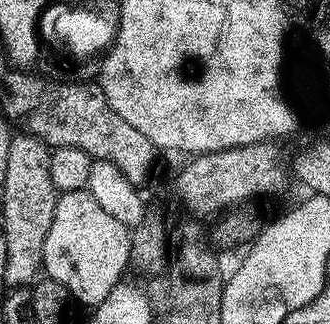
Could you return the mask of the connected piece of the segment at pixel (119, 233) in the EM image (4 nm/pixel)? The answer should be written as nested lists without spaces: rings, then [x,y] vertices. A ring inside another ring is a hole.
[[[86,189],[59,193],[53,223],[50,224],[49,235],[45,238],[42,272],[50,280],[61,283],[68,289],[78,304],[80,301],[86,307],[100,305],[105,295],[109,295],[109,291],[113,291],[113,287],[117,287],[117,283],[124,280],[126,273],[123,272],[131,261],[131,253],[133,257],[133,245],[131,249],[131,237],[127,233],[130,233],[128,226],[117,223],[117,219],[108,215],[102,209],[101,203],[97,203],[97,199],[93,199],[93,195]]]

